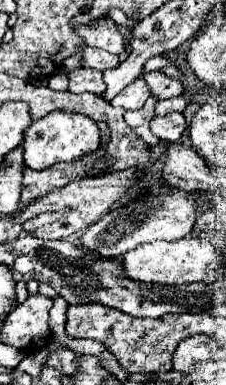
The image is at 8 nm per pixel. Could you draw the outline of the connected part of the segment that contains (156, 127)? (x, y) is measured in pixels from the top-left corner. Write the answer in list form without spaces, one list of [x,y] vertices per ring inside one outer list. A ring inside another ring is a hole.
[[[167,113],[163,117],[153,117],[151,121],[151,131],[161,141],[179,141],[185,129],[187,129],[187,123],[183,113]]]

